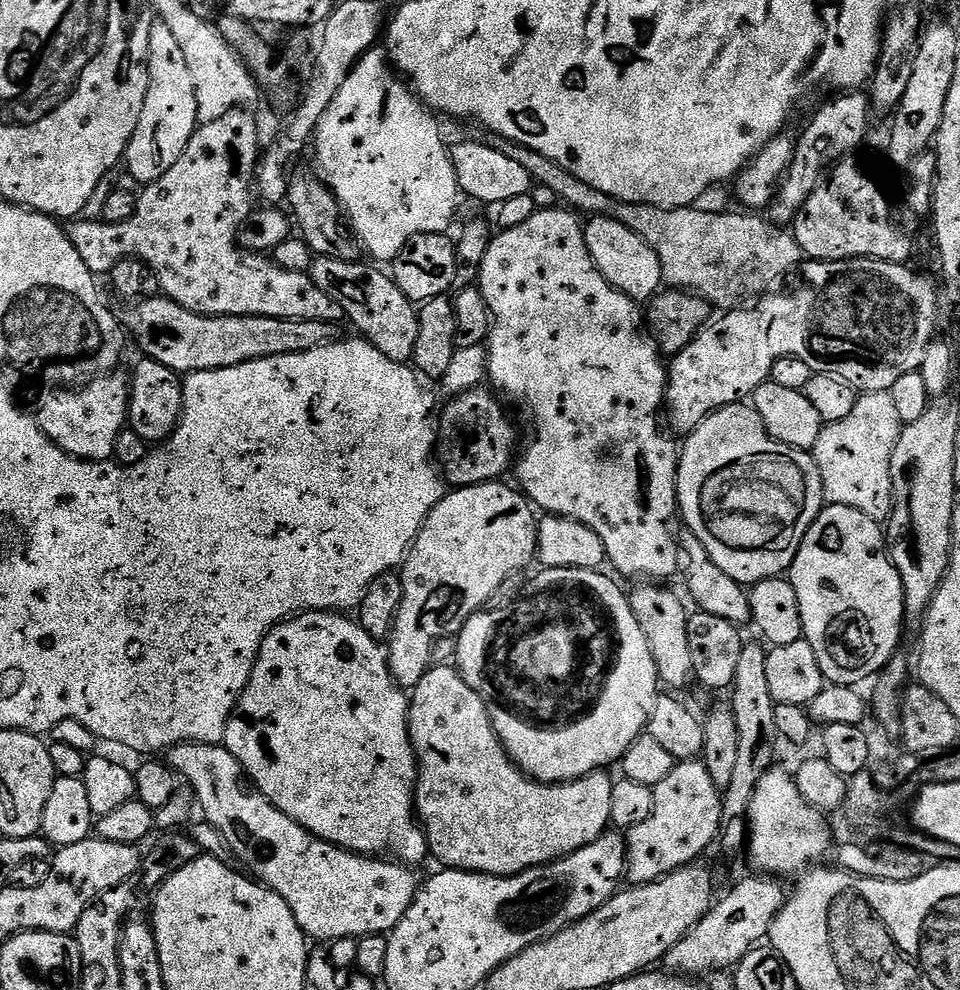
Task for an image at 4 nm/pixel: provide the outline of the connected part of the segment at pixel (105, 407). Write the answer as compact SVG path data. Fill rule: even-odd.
M105 374L87 381L83 386L62 387L45 391L40 409L34 412L34 419L64 452L77 456L79 460L113 459L114 442L128 424L128 394L130 380L127 375Z

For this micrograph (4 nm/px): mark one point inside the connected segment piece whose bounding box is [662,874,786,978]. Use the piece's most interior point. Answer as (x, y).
(734, 925)

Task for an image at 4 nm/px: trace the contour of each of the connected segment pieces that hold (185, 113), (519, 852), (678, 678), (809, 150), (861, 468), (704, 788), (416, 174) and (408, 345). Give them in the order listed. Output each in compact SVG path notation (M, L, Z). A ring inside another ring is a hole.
M158 18L153 19L148 47L146 102L142 106L142 118L138 118L138 130L134 130L126 153L129 174L140 186L153 184L162 178L162 174L182 158L199 124L198 94L194 90L194 77L190 74L186 54L182 54L182 46L178 46L170 26Z
M429 667L428 672L411 689L410 703L408 705L408 729L412 745L416 751L416 802L414 811L419 823L424 830L424 836L428 839L428 850L431 859L437 860L440 866L448 870L458 872L481 872L487 876L517 876L531 868L537 868L543 864L553 864L556 860L561 860L564 856L574 854L582 850L582 846L590 846L603 834L609 831L612 819L610 818L610 794L614 783L613 777L608 777L607 771L601 770L592 772L588 776L583 776L577 780L570 780L567 784L541 784L538 780L533 780L517 768L508 757L507 752L500 744L500 739L495 730L492 729L492 714L489 705L484 705L485 697L481 693L475 692L463 681L455 667L436 668Z
M640 582L636 589L631 589L630 599L634 618L638 618L638 626L642 626L642 634L646 634L646 642L650 642L650 650L654 658L656 674L661 685L665 689L684 688L693 679L692 663L690 662L690 642L686 638L686 626L688 625L689 609L684 609L684 604L668 589L668 586L661 586L656 582Z
M864 90L840 92L833 100L828 100L816 112L816 117L808 124L808 129L798 136L794 158L780 179L780 186L770 205L770 219L777 226L788 226L802 210L806 198L819 186L826 175L826 169L842 156L853 153L868 136L868 119L874 116L869 93Z
M891 391L865 392L857 395L854 410L842 422L824 424L818 434L818 442L810 450L816 460L818 474L822 478L822 490L828 504L850 506L854 510L862 510L877 522L887 521L892 515L892 455L894 446L900 437L901 422L898 410L894 407Z
M699 759L685 760L677 763L675 768L658 782L654 789L654 810L646 822L638 822L638 826L627 829L628 866L626 880L629 885L649 884L655 880L676 872L680 868L689 867L700 855L711 849L713 841L719 834L719 820L722 818L721 789L717 788L714 778L706 770Z
M374 47L366 54L362 54L360 61L352 67L345 84L342 85L342 90L338 90L338 94L334 94L334 102L330 102L330 106L326 106L326 114L322 114L322 118L316 127L314 148L316 144L317 166L315 165L315 167L318 169L320 179L328 185L332 195L340 203L343 215L346 217L357 241L388 240L389 257L392 258L400 253L402 246L406 246L406 242L410 242L410 238L414 238L418 234L447 233L448 227L452 224L452 219L456 216L456 203L462 200L458 178L455 176L454 166L452 165L450 148L448 144L444 145L444 140L440 137L440 124L435 119L439 120L425 107L415 91L397 75L387 55L379 47Z
M322 256L312 261L312 271L310 273L314 286L322 290L322 294L330 294L338 306L342 306L345 317L357 328L359 335L373 344L386 358L390 358L399 364L408 364L414 354L414 345L418 343L418 326L420 325L420 313L417 305L398 290L398 286L392 281L391 275L387 271L379 272L376 268L371 268L368 264L360 264L359 259L339 260L333 256Z

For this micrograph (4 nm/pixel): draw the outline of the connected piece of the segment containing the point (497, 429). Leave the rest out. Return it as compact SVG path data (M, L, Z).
M479 386L451 397L447 401L449 404L445 406L444 413L441 416L439 413L439 427L443 435L444 432L448 435L442 440L444 453L441 454L439 463L449 485L467 486L496 482L503 477L500 475L507 468L509 471L513 467L514 457L518 452L516 428L495 398L497 399L487 387Z

